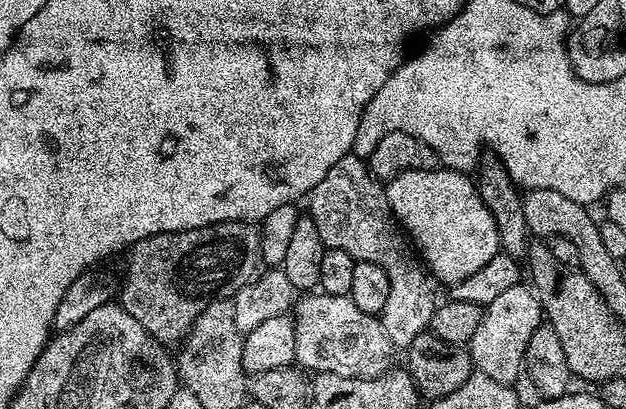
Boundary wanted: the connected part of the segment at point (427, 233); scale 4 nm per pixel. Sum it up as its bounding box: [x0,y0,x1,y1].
[384,166,500,286]

